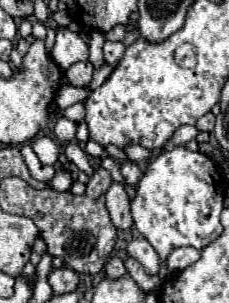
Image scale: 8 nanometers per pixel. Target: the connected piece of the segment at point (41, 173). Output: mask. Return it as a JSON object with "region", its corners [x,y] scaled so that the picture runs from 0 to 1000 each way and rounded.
{"region":[[[100,482],[100,488],[92,488],[92,508],[100,508],[100,528],[109,528],[109,541],[118,541],[118,554],[127,554],[127,568],[135,568],[135,581],[144,581],[153,594],[214,601],[214,594],[231,587],[240,554],[179,541],[170,521],[153,515],[153,502],[135,495],[135,482]]]}

